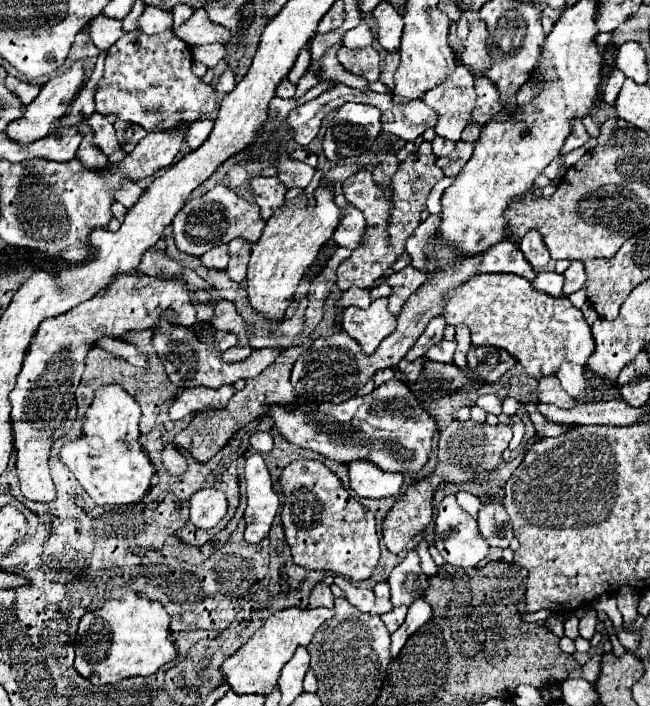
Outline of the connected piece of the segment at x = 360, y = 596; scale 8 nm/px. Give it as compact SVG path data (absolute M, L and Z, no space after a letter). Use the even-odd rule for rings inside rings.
M334 577L334 583L344 591L344 597L360 607L360 611L370 611L374 607L374 591L372 589L360 589L360 587L354 587L352 583L348 583L344 577Z

